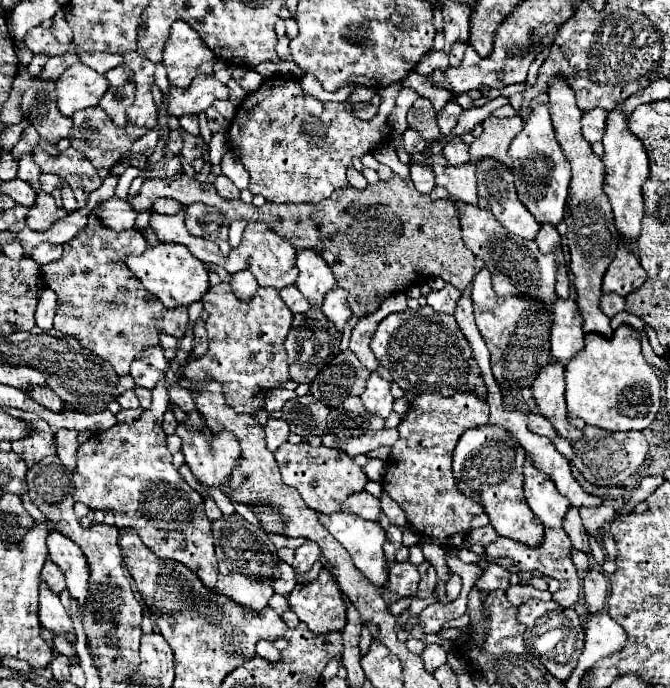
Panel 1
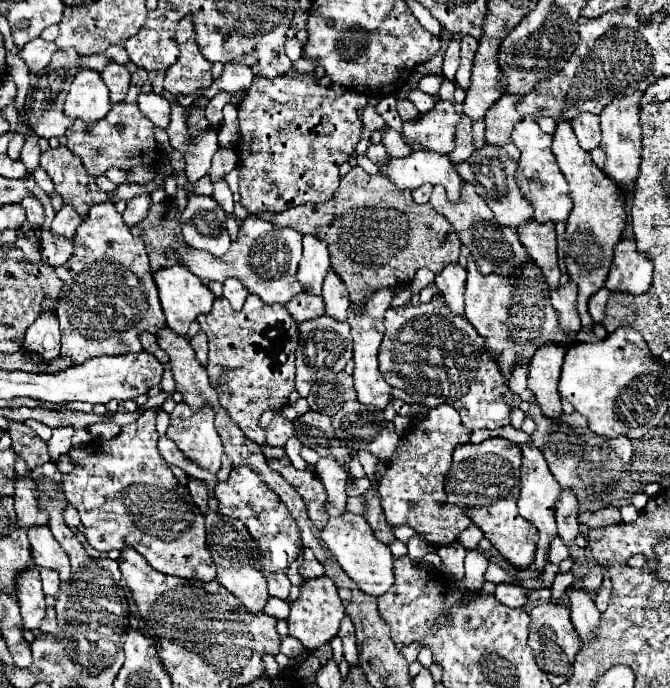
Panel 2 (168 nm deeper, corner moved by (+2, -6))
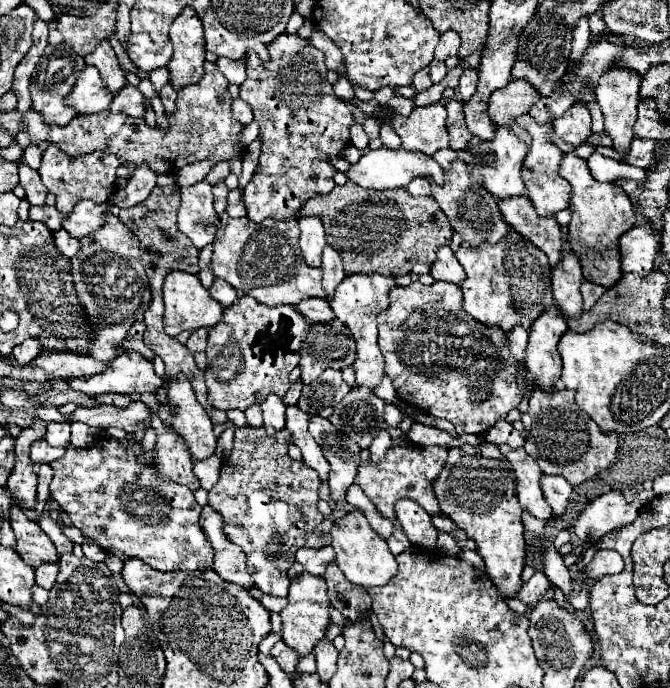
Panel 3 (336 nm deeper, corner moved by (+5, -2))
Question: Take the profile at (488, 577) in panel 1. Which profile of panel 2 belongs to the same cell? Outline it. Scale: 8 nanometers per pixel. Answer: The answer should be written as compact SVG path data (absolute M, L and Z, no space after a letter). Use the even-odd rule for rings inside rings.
M496 585L496 599L508 607L524 607L528 601L528 589L520 585Z

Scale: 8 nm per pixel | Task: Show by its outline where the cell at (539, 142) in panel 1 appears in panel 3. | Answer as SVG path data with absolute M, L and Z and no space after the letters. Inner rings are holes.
M521 115L517 119L517 125L521 125L531 137L533 137L533 143L529 147L529 153L523 161L523 169L521 169L521 177L523 177L523 183L529 191L529 199L533 201L533 207L539 215L555 215L557 211L561 209L567 209L569 207L569 199L571 199L571 187L565 179L559 177L557 169L559 169L559 161L563 157L563 151L559 147L555 147L551 141L549 141L549 135L551 135L551 129L553 125L551 123L535 123L529 115Z

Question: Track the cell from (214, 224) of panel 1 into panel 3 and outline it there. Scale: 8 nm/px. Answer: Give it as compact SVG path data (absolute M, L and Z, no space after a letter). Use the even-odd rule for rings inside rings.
M199 181L191 187L181 187L181 207L177 215L177 225L197 249L203 249L215 241L215 219L217 213L213 209L213 193L207 181Z

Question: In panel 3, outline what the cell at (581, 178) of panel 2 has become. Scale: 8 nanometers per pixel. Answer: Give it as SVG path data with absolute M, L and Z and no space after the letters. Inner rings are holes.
M569 151L563 155L559 163L559 175L569 181L573 193L571 193L571 223L569 223L569 235L567 241L571 245L571 251L579 257L583 277L591 283L611 287L621 277L621 261L619 261L619 237L627 233L635 223L633 205L627 197L627 193L617 187L615 183L599 183L593 179L587 167L587 159L581 159L575 155L575 151Z

